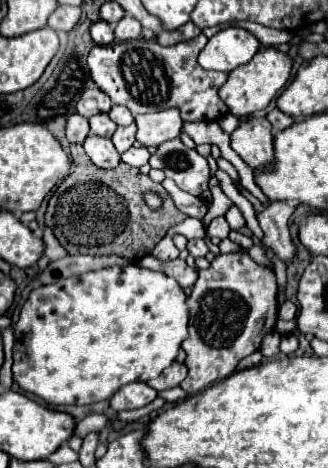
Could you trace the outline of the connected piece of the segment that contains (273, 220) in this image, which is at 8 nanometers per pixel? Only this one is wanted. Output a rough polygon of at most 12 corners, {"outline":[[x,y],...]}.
{"outline":[[271,202],[257,214],[263,242],[285,264],[295,246],[287,226],[293,208]]}

